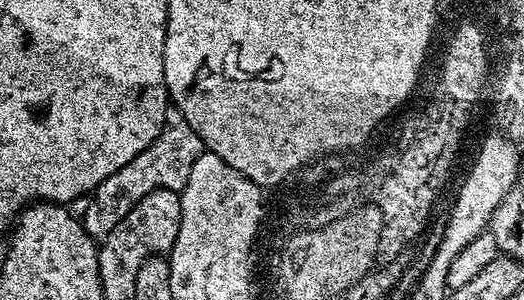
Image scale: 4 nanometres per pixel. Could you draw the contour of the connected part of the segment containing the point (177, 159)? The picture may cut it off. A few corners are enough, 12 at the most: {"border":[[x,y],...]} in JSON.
{"border":[[169,108],[154,144],[102,180],[82,213],[103,240],[155,190],[183,190],[204,142]]}

